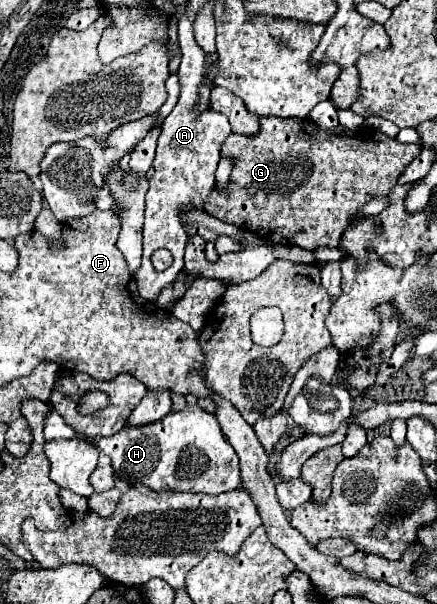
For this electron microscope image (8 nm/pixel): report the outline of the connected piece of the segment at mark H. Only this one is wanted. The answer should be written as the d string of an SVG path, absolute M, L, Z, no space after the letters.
M193 394L185 396L187 406L179 412L169 412L165 418L147 424L147 426L125 426L119 434L111 438L99 438L97 448L111 458L113 470L129 486L145 486L151 490L173 490L173 492L203 492L203 494L221 494L241 486L237 454L229 442L225 442L217 420L213 414L205 412Z

